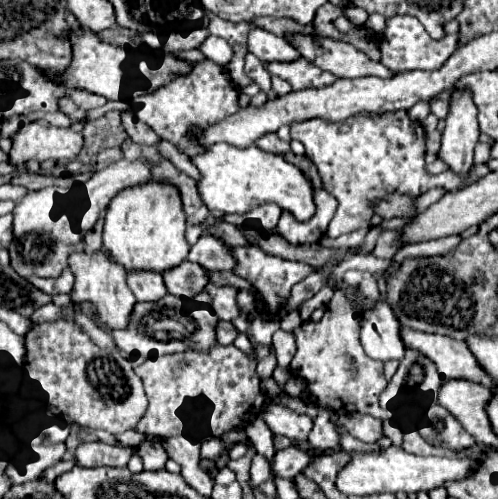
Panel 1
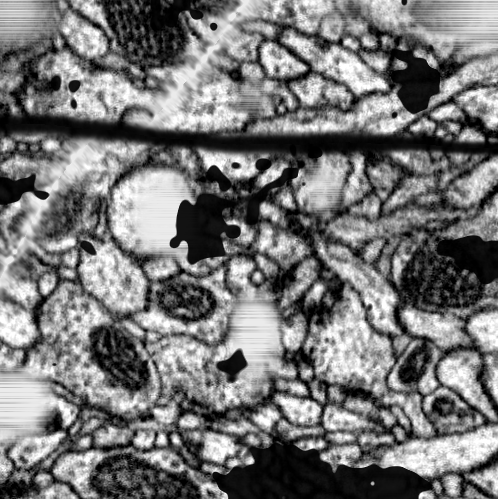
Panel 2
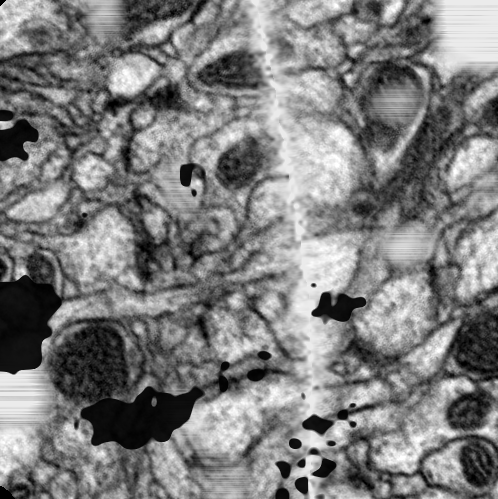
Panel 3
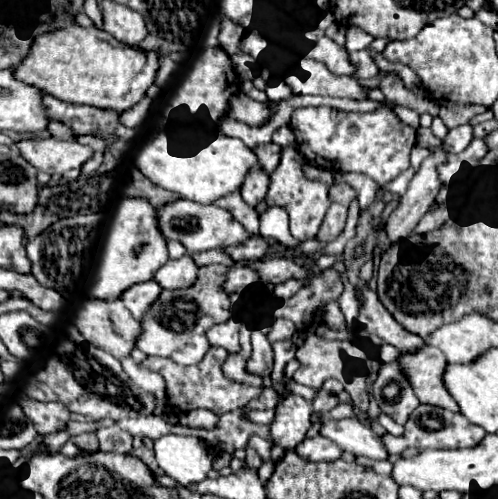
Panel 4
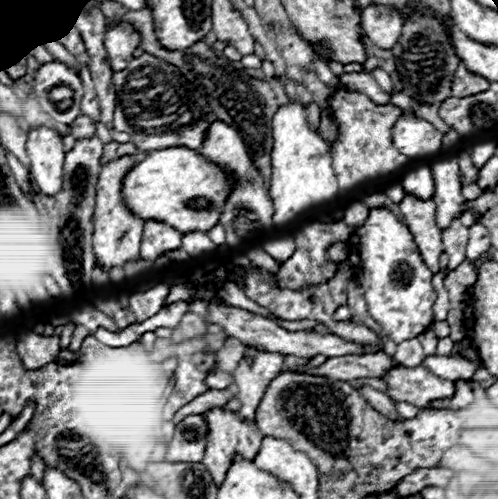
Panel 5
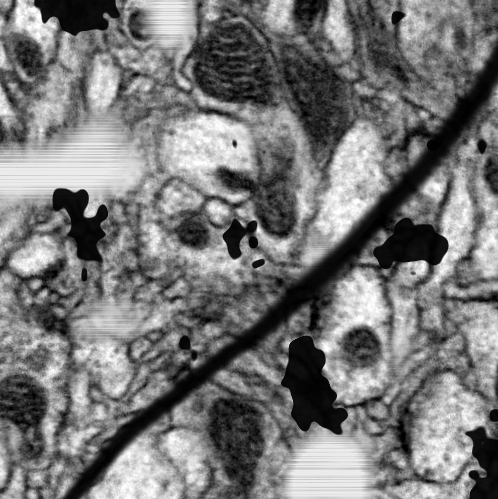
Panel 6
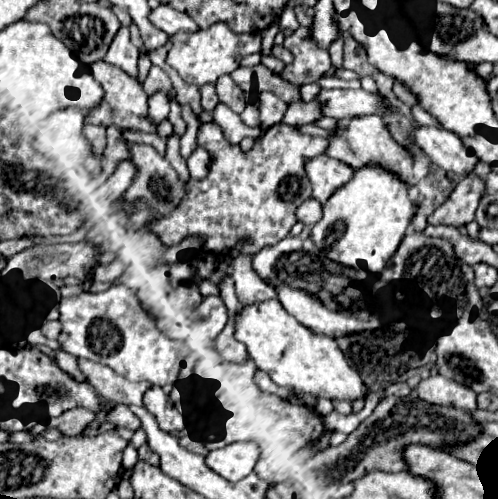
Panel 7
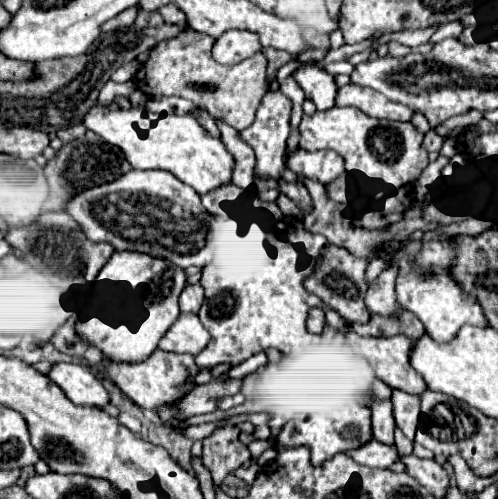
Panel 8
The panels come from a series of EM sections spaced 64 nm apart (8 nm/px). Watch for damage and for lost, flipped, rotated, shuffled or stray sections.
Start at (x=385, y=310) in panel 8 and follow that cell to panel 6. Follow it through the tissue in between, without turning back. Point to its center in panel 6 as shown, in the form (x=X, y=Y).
(x=231, y=381)

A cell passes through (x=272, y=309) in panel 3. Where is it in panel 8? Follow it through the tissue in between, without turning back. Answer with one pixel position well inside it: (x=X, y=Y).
(x=268, y=136)

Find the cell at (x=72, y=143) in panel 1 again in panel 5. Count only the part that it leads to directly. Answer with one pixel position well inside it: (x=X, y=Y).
(x=231, y=28)

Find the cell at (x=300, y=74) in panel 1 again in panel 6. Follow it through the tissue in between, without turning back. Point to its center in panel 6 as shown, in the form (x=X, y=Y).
(x=404, y=325)

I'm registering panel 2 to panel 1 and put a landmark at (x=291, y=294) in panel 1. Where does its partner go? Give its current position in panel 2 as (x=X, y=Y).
(x=299, y=275)

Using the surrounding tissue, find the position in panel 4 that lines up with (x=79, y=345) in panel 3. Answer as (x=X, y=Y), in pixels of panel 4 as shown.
(x=421, y=309)

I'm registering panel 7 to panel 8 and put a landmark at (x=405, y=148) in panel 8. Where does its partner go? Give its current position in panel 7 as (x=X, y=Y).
(x=81, y=326)

